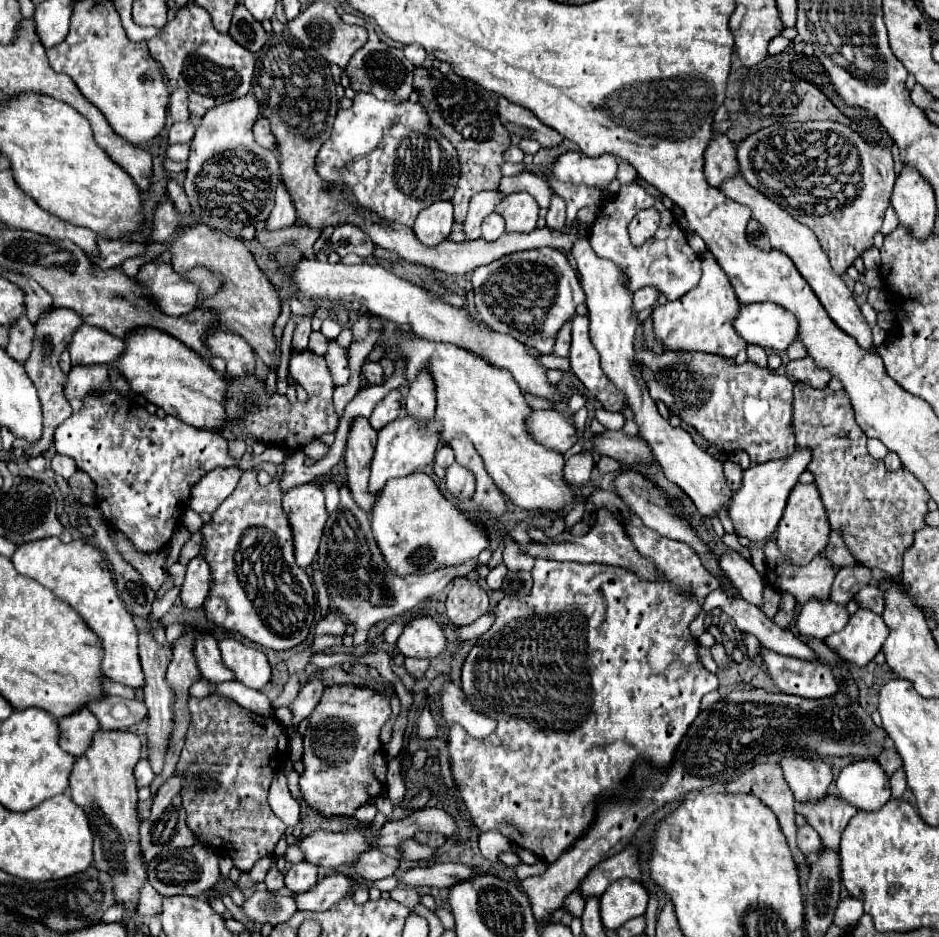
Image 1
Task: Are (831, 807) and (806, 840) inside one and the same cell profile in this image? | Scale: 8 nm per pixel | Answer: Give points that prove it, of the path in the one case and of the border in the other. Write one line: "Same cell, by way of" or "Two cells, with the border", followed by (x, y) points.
Two cells, with the border (807, 823), (809, 823), (812, 826), (812, 829), (816, 830), (816, 833), (819, 833), (820, 841), (822, 841), (823, 848)

